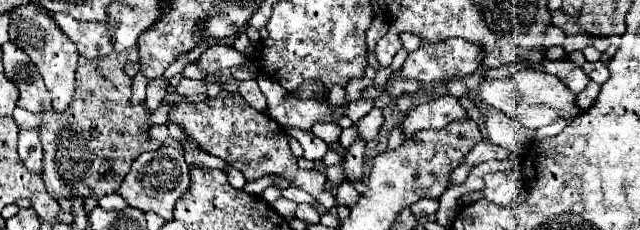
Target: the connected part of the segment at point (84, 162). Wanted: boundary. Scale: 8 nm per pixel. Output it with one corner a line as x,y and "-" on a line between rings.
112,52
102,58
78,58
76,100
66,114
42,114
40,140
44,146
42,178
48,194
60,198
100,198
112,194
130,172
140,146
150,138
142,132
148,120
144,106
132,106
132,78
122,72
128,52

